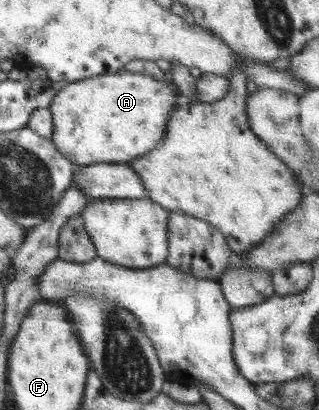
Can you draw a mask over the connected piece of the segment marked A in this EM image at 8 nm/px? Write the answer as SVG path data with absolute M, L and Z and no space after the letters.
M123 70L65 84L48 107L53 121L51 139L62 156L71 160L75 166L98 162L129 163L133 159L144 158L157 149L168 133L168 123L176 110L176 87L172 82L172 79L157 79L156 76Z

